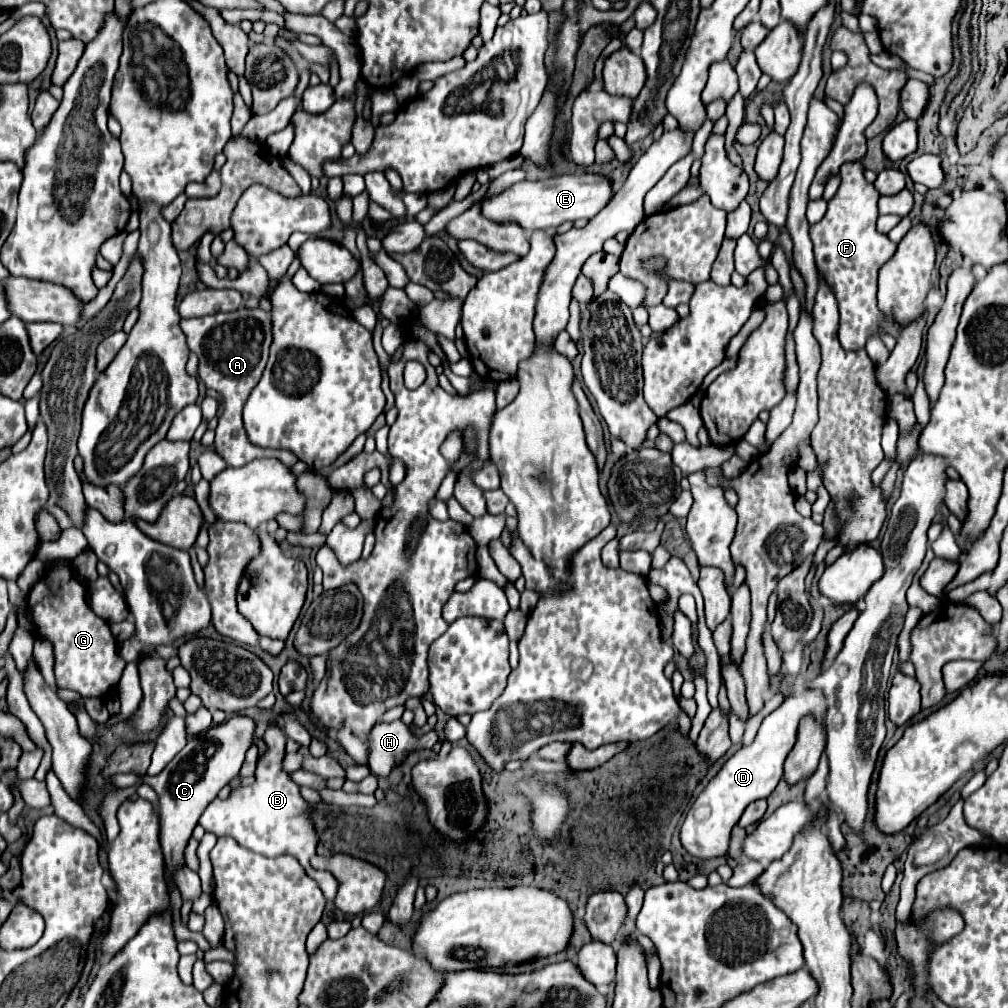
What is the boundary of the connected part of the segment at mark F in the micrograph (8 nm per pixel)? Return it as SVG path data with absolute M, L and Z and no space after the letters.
M847 162L841 166L841 186L829 202L825 218L809 230L821 276L835 292L839 304L839 342L845 350L861 350L869 336L881 336L881 332L891 336L901 332L901 324L877 308L877 272L893 256L893 248L897 248L875 228L879 216L877 200L879 192L863 178L863 166Z

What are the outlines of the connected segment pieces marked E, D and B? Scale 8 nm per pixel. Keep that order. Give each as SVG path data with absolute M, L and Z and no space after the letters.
M565 174L555 176L539 182L519 182L517 186L511 186L511 190L505 190L501 196L489 198L483 202L483 214L489 216L495 222L517 222L523 226L523 230L551 230L557 228L563 222L575 222L579 218L591 220L597 216L609 200L615 196L615 182L611 182L605 174Z
M807 688L801 694L791 694L777 710L765 716L759 734L755 736L755 742L733 754L691 806L681 826L681 844L685 846L685 850L697 858L723 856L729 860L729 866L735 866L737 862L731 860L731 856L727 856L731 828L739 822L743 810L751 802L767 798L783 778L783 762L797 742L799 722L805 716L813 716L817 722L823 722L825 714L827 698L821 694L821 690Z
M269 726L263 742L267 744L267 754L263 760L257 762L255 772L255 784L241 786L235 790L227 800L213 800L205 812L201 814L198 824L203 826L207 832L213 832L217 836L233 836L241 846L263 854L263 856L281 856L291 854L297 856L299 864L305 868L305 872L319 882L319 888L325 896L325 900L335 900L339 882L335 876L325 878L323 872L315 870L309 864L309 846L317 846L317 834L313 830L313 824L309 822L305 810L307 802L299 794L299 786L291 782L289 774L281 770L281 760L285 756L285 732L277 726Z

